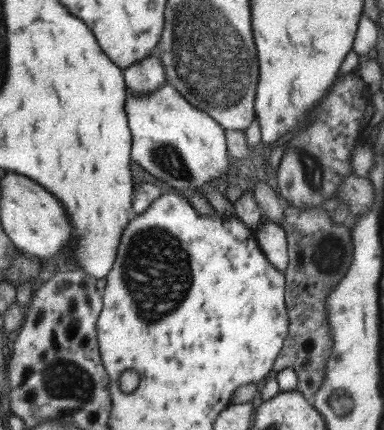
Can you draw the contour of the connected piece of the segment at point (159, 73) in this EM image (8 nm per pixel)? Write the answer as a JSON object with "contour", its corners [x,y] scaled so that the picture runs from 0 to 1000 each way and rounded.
{"contour":[[[393,126],[320,163],[323,195],[344,221],[375,221],[411,207],[430,186],[417,140]]]}

